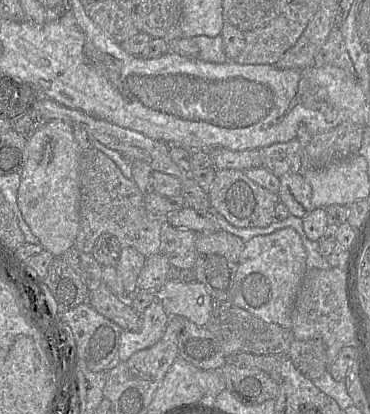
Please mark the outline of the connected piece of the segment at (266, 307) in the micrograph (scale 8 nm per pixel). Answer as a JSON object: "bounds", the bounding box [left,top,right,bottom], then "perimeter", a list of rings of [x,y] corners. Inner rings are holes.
{"bounds":[232,227,307,329],"perimeter":[[[286,227],[245,242],[232,288],[232,302],[267,323],[291,329],[291,314],[307,270],[307,252],[295,229]]]}

